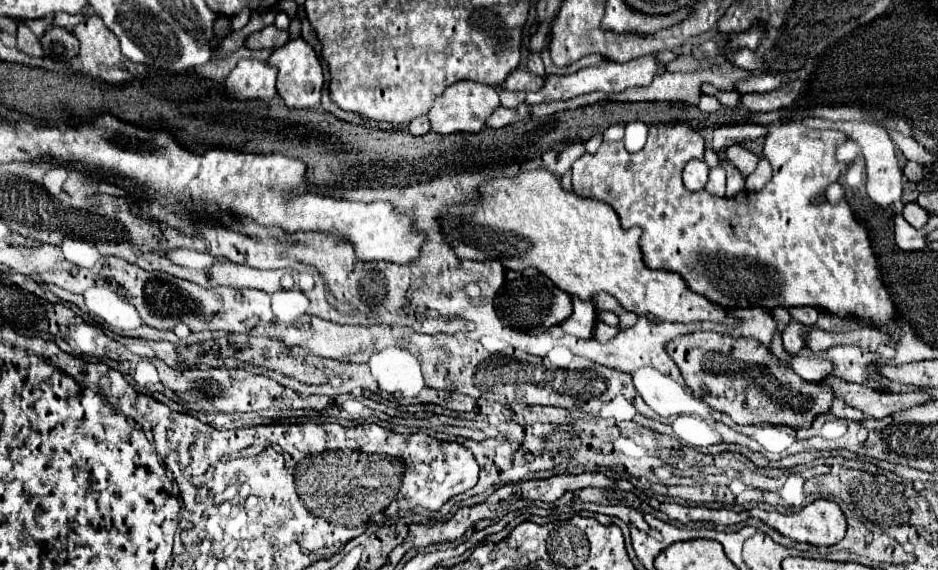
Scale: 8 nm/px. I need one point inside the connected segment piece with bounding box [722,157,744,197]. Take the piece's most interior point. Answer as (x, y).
(735, 181)

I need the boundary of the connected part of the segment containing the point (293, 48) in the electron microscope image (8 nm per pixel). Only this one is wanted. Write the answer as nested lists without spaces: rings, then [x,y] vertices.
[[[292,39],[286,45],[272,51],[268,57],[268,63],[278,69],[278,95],[286,101],[288,107],[318,107],[320,105],[320,93],[324,85],[322,77],[322,65],[314,53],[314,49],[304,39]]]

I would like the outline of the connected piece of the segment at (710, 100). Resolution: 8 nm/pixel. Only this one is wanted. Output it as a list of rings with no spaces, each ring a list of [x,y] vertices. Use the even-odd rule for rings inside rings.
[[[702,95],[698,108],[701,112],[704,113],[716,113],[720,109],[720,103],[716,97],[710,97],[710,95]]]

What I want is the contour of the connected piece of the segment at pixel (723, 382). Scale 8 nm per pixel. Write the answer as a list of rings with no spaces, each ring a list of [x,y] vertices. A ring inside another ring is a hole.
[[[694,331],[672,339],[666,345],[666,351],[682,371],[682,377],[694,395],[712,409],[728,413],[738,425],[768,423],[808,429],[814,423],[814,417],[828,413],[832,407],[832,387],[804,381],[758,339]]]

